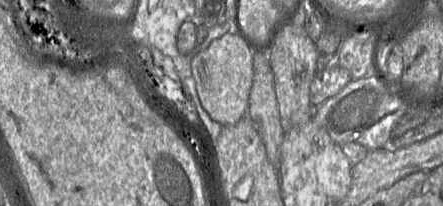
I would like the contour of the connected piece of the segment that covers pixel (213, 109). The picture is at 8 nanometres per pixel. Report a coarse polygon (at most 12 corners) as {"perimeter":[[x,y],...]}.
{"perimeter":[[236,32],[191,60],[203,108],[221,125],[248,109],[253,48]]}

